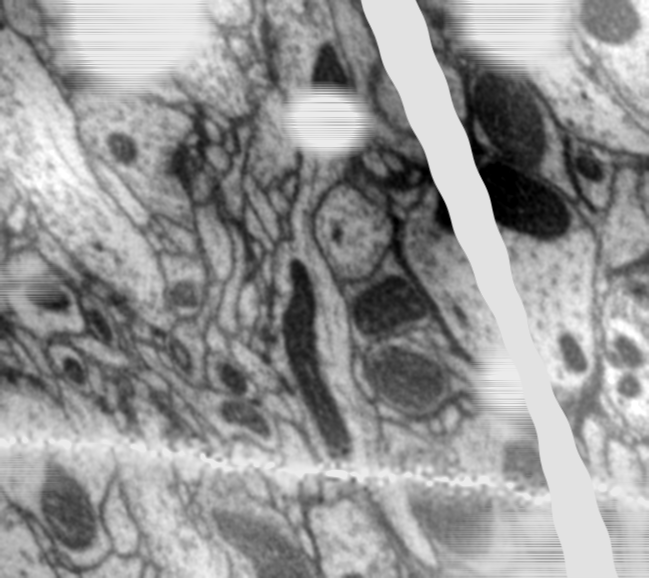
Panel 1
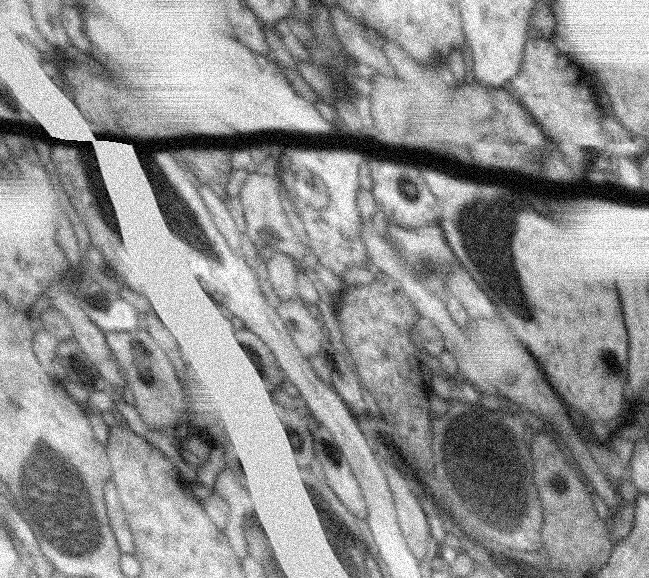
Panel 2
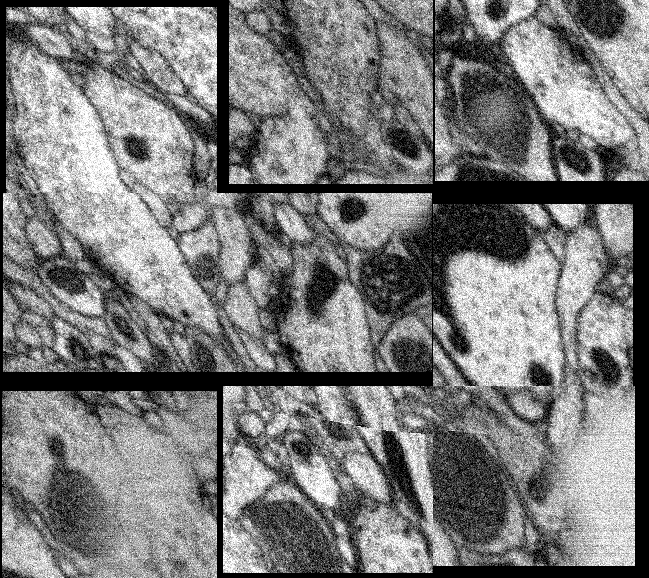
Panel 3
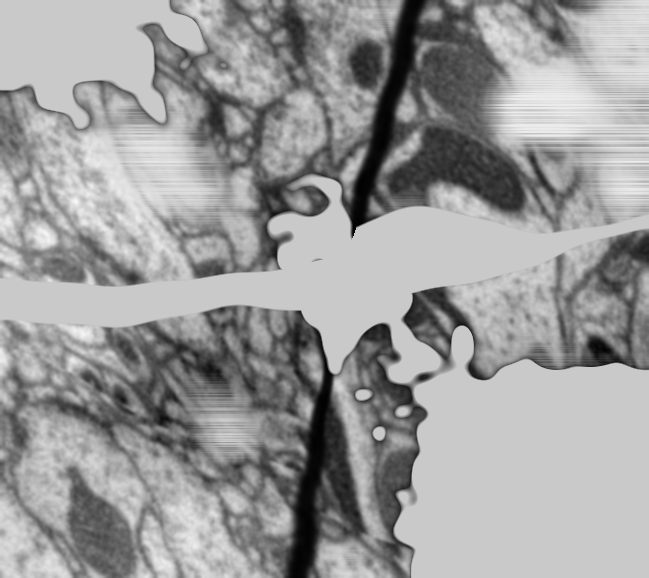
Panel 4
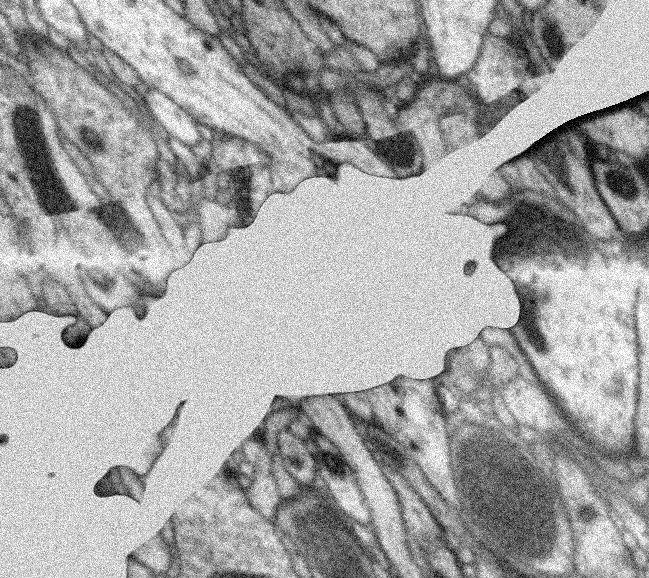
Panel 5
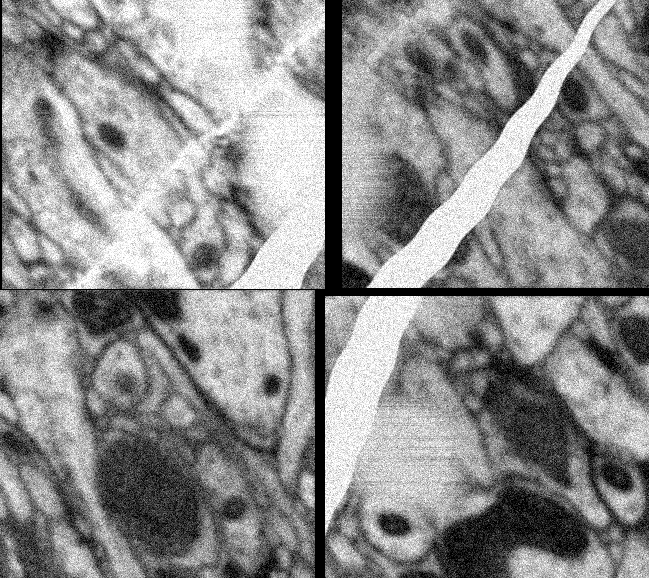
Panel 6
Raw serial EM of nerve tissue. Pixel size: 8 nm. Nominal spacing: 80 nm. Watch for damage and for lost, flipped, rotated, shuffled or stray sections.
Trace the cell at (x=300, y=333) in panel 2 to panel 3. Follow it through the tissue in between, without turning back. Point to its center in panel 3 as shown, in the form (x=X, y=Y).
(x=244, y=311)

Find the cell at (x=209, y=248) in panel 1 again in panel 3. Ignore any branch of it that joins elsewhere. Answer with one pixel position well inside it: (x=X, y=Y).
(x=239, y=256)

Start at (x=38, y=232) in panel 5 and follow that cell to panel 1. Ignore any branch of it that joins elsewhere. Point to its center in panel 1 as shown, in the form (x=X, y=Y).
(x=26, y=265)

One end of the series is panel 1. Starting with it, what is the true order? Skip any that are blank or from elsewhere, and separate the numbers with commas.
1, 4, 3, 6, 5, 2

